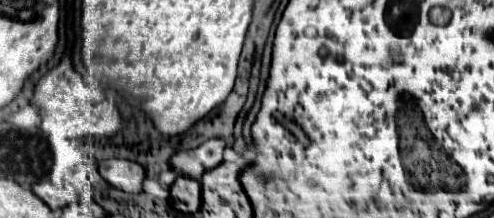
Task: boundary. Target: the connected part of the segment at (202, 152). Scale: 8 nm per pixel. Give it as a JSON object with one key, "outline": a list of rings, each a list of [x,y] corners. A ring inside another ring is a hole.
{"outline":[[[207,140],[203,142],[201,146],[197,146],[195,150],[177,150],[169,164],[173,170],[181,172],[181,176],[187,176],[187,178],[195,178],[199,180],[203,176],[205,170],[211,170],[215,168],[221,160],[223,160],[223,140]]]}

